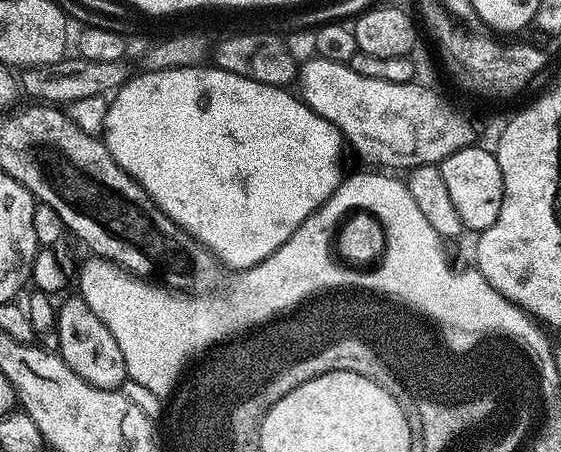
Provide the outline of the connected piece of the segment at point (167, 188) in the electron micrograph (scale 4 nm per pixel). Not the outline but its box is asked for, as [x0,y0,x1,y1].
[102,67,342,271]

